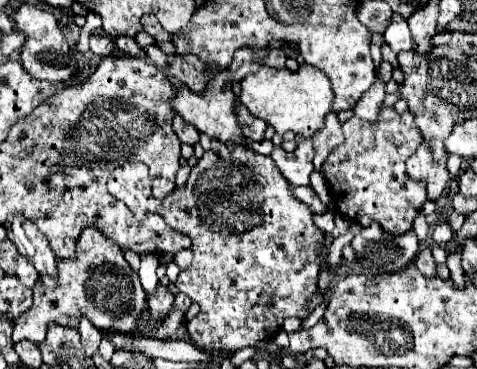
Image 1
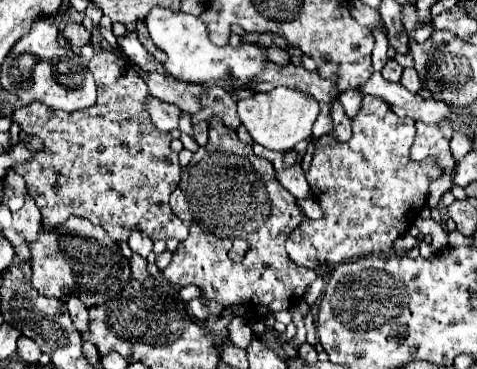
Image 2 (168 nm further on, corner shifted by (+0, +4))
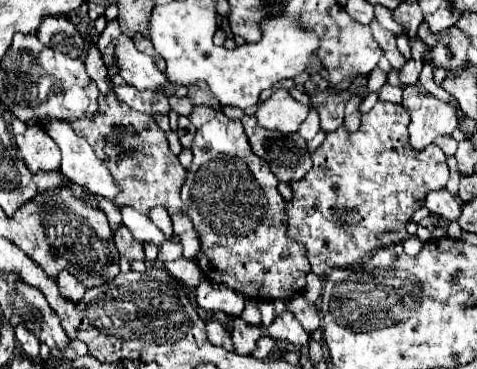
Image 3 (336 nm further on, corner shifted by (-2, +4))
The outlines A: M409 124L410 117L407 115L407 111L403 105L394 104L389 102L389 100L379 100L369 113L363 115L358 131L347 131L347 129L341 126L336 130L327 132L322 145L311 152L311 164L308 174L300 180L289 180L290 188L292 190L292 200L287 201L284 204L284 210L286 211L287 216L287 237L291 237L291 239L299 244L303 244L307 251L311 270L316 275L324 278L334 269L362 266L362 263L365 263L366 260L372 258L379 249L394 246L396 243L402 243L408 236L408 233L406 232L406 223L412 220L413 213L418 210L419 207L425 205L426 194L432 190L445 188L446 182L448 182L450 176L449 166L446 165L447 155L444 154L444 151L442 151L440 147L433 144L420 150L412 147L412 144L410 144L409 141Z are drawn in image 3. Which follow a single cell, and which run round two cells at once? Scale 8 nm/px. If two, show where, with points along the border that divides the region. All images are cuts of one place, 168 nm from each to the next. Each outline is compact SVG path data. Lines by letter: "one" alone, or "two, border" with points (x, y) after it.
A: one

